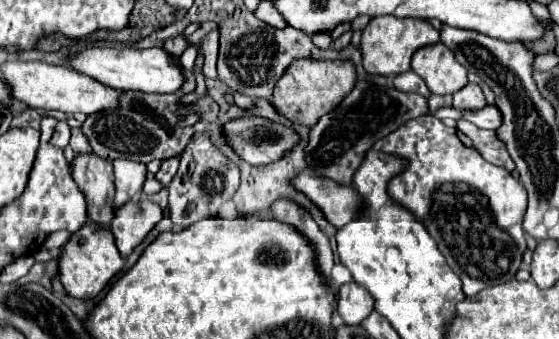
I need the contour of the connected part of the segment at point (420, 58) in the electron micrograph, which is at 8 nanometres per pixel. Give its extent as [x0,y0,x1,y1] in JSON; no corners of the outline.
[412,43,468,95]

